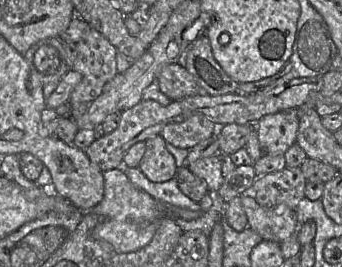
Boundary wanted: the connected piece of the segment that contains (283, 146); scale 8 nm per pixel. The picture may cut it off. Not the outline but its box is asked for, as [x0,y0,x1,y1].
[256,110,299,154]

